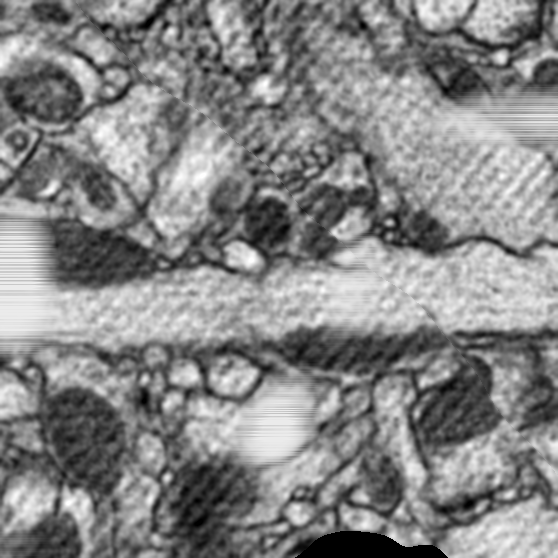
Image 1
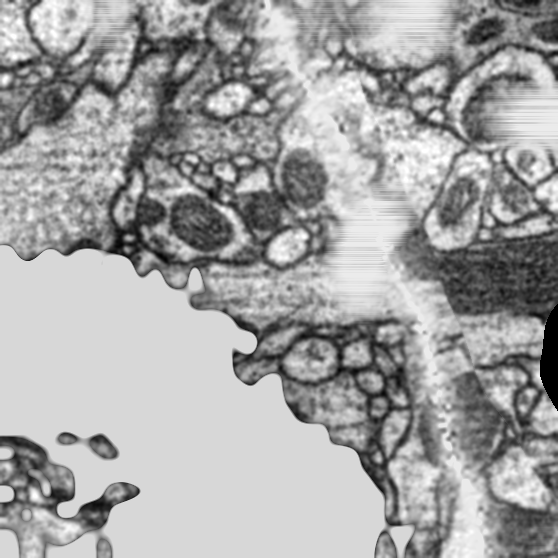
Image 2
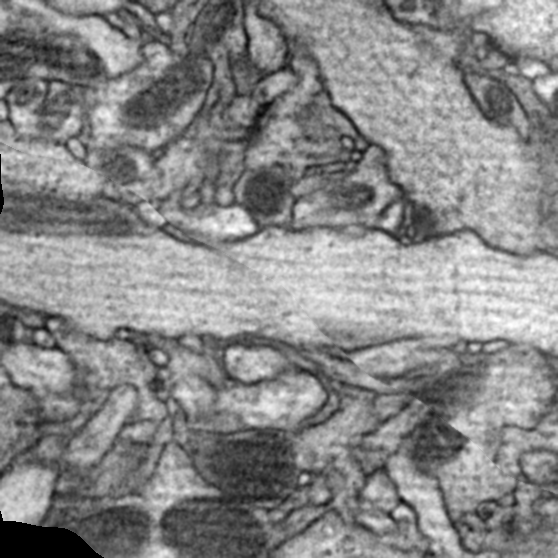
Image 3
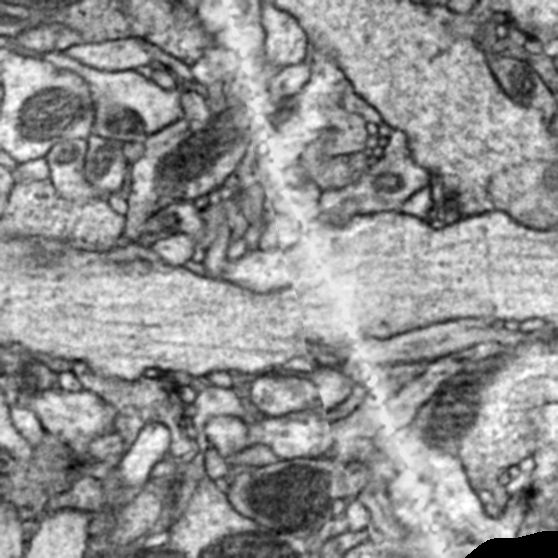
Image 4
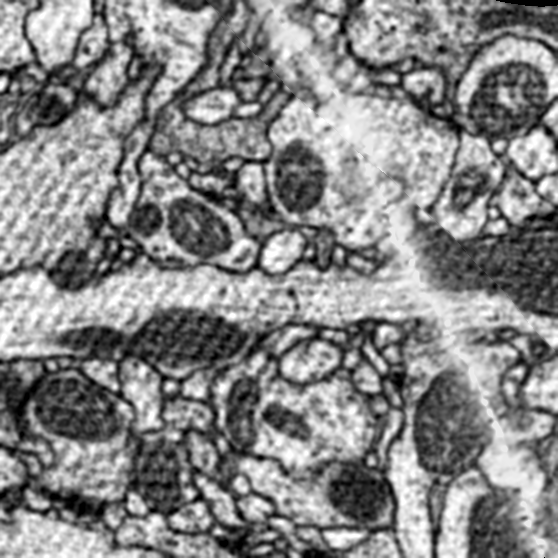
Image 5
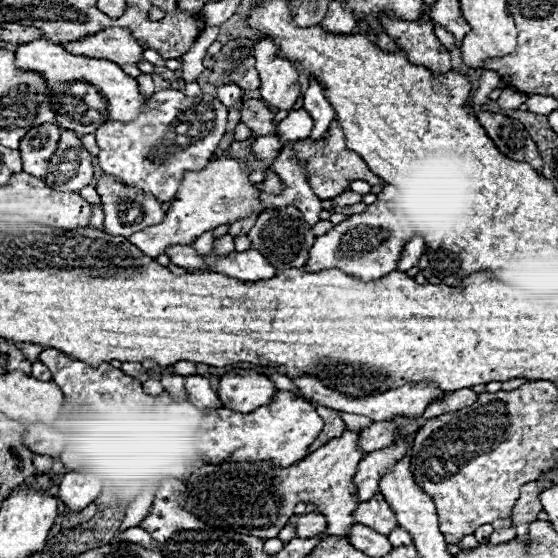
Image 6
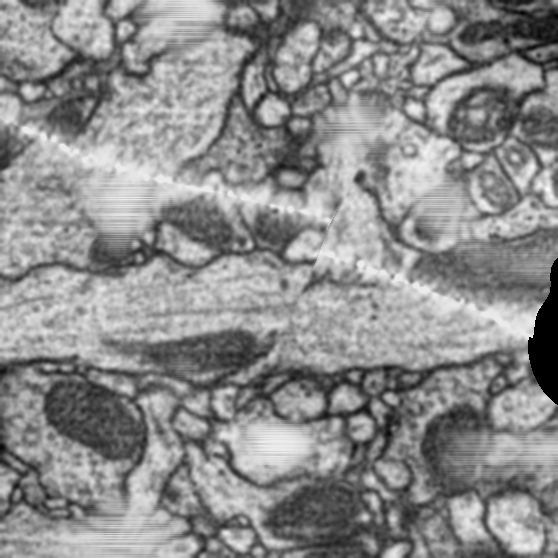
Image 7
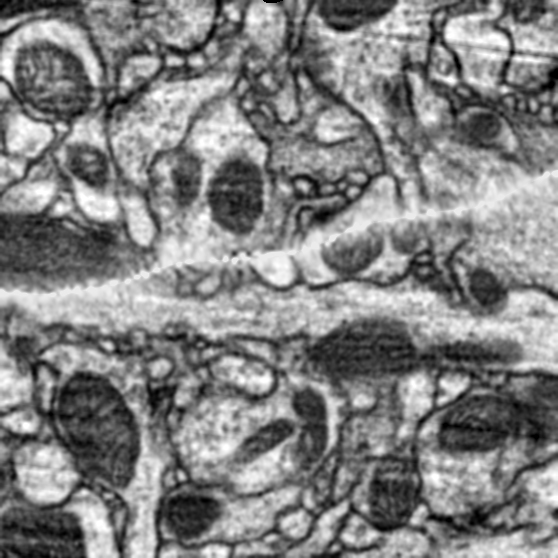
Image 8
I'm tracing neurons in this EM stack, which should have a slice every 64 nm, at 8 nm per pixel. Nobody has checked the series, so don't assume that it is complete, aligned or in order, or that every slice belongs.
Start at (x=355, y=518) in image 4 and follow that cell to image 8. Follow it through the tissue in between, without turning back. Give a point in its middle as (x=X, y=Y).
(x=294, y=525)

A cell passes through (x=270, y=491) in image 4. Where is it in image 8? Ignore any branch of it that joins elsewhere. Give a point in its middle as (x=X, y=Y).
(x=194, y=516)

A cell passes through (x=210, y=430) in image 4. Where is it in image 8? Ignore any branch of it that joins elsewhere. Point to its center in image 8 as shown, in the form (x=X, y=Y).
(x=190, y=386)

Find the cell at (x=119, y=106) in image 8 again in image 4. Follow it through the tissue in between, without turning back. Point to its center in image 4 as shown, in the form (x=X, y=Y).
(x=191, y=159)

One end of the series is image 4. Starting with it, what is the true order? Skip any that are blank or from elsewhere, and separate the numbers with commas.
4, 3, 6, 7, 1, 2, 5, 8

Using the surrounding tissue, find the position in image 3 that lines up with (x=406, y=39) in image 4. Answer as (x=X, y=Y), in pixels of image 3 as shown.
(x=386, y=54)

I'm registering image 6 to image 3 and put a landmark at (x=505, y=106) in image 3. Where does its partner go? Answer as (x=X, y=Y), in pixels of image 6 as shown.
(x=519, y=145)

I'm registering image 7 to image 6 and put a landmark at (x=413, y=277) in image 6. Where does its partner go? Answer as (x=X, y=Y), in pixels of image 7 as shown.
(x=146, y=259)

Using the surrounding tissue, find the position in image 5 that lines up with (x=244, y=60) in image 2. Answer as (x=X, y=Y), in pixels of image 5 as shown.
(x=239, y=65)

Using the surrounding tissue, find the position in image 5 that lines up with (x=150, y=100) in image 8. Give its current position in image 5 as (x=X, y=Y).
(x=411, y=116)

